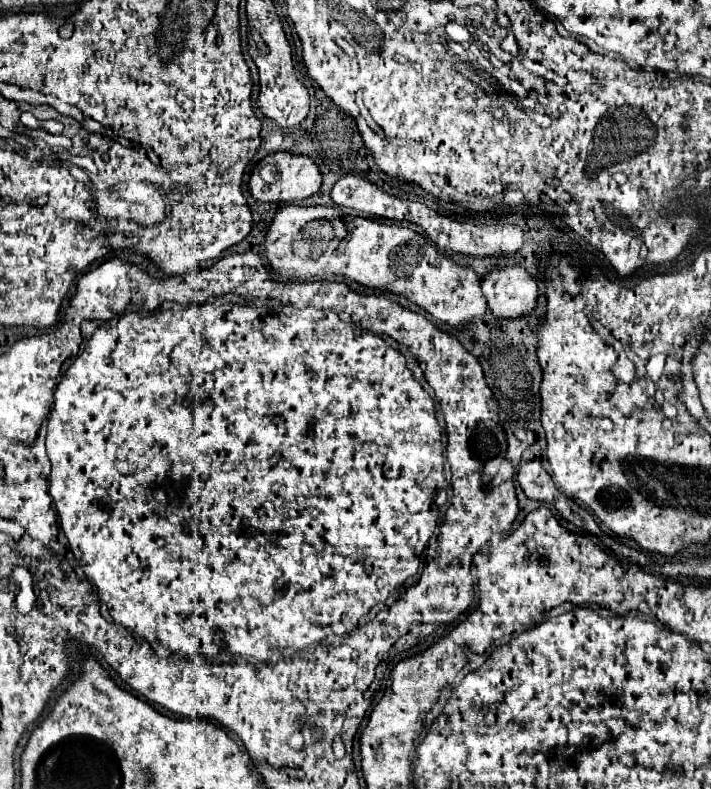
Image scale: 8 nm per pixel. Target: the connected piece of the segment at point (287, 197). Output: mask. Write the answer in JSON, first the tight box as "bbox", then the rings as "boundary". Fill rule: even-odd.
{"bbox":[249,152,321,204],"boundary":[[[275,152],[267,158],[263,158],[259,162],[259,166],[255,166],[255,170],[251,172],[251,178],[249,178],[249,192],[251,196],[261,202],[261,204],[271,204],[271,202],[297,202],[297,200],[303,200],[315,192],[319,192],[321,188],[321,172],[317,168],[317,164],[309,158],[309,156],[303,156],[303,154],[289,154],[289,152]],[[263,166],[275,166],[279,168],[279,178],[275,180],[263,180],[263,176],[259,176],[259,170]]]}

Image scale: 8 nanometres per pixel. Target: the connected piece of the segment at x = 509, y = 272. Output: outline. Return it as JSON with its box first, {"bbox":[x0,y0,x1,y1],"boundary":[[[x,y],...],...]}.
{"bbox":[481,266,537,320],"boundary":[[[511,266],[493,270],[481,284],[489,310],[497,320],[529,318],[537,304],[537,282],[527,270]]]}

